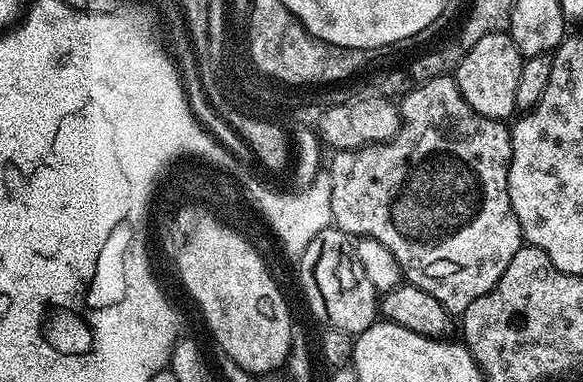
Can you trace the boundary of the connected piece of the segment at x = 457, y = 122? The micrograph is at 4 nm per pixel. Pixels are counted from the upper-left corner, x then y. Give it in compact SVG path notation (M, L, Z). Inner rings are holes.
M451 75L431 77L430 80L417 84L403 95L398 107L400 109L400 129L389 140L381 140L377 144L366 144L363 148L345 148L333 155L336 157L333 158L332 165L326 168L332 187L330 190L332 224L337 228L344 224L341 232L346 228L352 228L348 235L359 238L368 236L368 220L376 220L376 232L369 234L369 237L374 238L374 242L382 242L382 246L386 246L386 250L390 250L390 254L398 258L398 266L404 271L404 280L426 290L426 294L434 294L434 298L438 298L438 302L442 302L442 306L446 306L448 312L462 314L468 309L470 302L474 302L474 298L482 298L482 294L489 292L498 282L498 278L502 278L502 270L510 266L510 258L514 258L514 254L518 254L518 250L522 247L520 223L514 214L508 193L508 167L512 161L512 134L505 121L486 118L475 112L470 102L466 102L466 98L460 93L460 88ZM424 224L432 224L432 232L440 232L440 236L424 236Z

